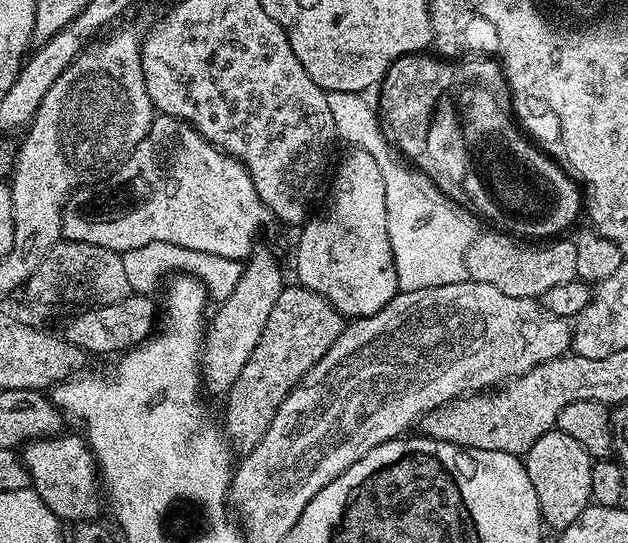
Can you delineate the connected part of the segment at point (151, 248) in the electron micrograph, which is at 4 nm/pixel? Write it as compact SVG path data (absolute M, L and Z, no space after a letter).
M151 243L123 252L123 256L126 278L130 280L133 292L136 293L152 293L156 286L157 288L161 286L162 281L179 273L193 275L208 290L209 300L223 301L226 297L230 297L230 293L234 293L234 285L238 285L244 272L244 263L241 260L207 255L204 251L186 249L169 243Z

